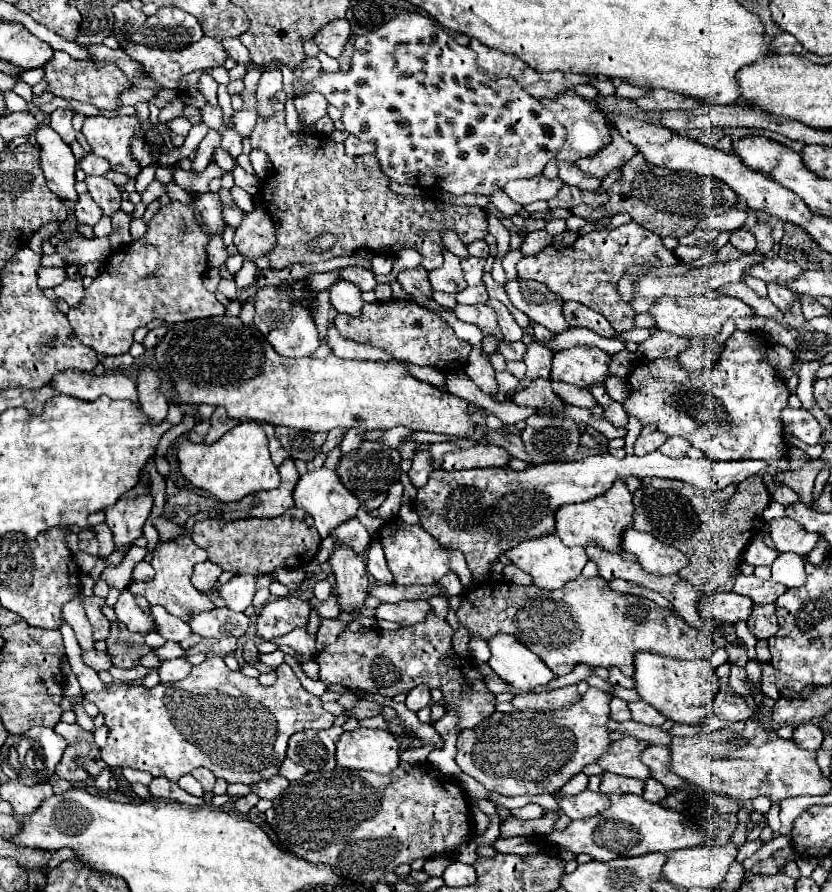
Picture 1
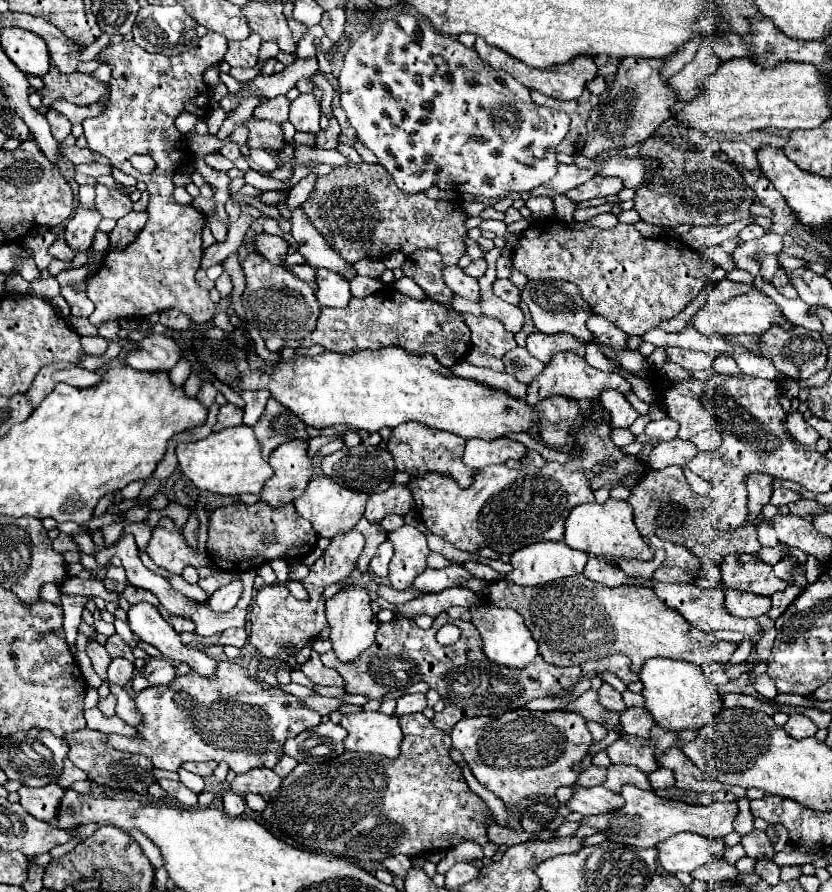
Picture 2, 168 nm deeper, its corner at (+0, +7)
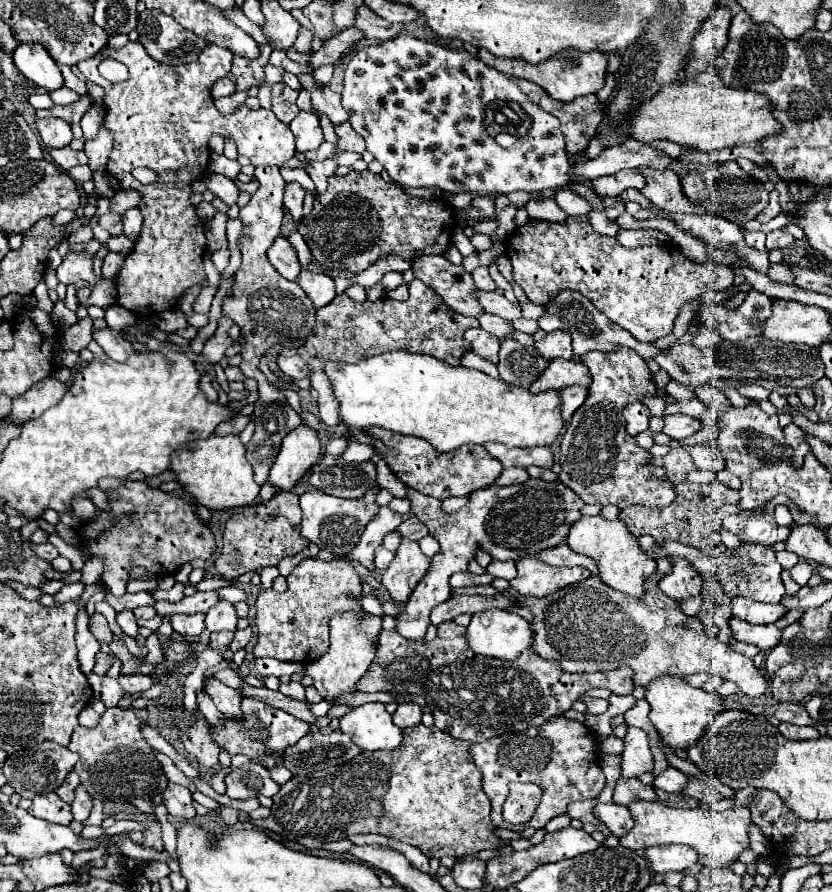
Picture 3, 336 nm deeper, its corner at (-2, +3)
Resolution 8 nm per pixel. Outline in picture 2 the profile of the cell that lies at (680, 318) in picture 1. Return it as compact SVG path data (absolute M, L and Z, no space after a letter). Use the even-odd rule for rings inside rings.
M751 290L743 296L735 296L725 304L705 302L689 324L701 334L763 334L771 324L781 324L783 328L789 328L789 322L781 314L779 306L759 290Z

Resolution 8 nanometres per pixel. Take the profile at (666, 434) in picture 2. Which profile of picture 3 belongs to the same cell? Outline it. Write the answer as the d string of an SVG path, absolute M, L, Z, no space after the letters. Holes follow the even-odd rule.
M671 414L665 418L663 434L671 436L675 440L683 440L687 436L693 436L699 428L701 428L701 422L697 418L691 418L685 414Z

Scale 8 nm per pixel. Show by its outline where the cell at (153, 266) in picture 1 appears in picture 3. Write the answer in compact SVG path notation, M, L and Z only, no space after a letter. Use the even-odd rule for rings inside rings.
M127 42L123 48L105 46L97 56L77 64L85 78L105 88L107 114L103 126L113 134L107 172L119 180L121 190L137 190L141 194L141 234L115 280L119 304L135 314L159 314L169 310L187 288L205 278L205 230L189 198L193 194L191 186L201 180L207 170L211 134L231 138L239 154L247 156L253 166L281 166L295 154L293 132L287 124L277 120L271 110L241 106L233 114L221 114L215 108L211 88L219 78L227 76L231 60L233 54L229 50L207 44L195 62L167 66L153 60L141 42ZM105 58L123 62L131 74L129 80L111 84L101 78L97 66ZM137 166L151 168L159 180L141 184L131 174Z

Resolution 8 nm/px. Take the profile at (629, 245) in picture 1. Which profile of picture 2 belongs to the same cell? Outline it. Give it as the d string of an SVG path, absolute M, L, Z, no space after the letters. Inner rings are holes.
M559 220L535 222L529 226L521 238L519 248L513 254L513 266L533 280L549 280L561 278L573 282L593 312L607 316L617 328L621 328L629 336L643 336L647 330L655 328L659 320L671 318L681 312L705 286L709 274L715 264L701 258L695 250L685 246L681 240L675 240L671 246L665 240L645 238L633 224L619 222L615 228L585 228L585 230L569 230L565 223Z

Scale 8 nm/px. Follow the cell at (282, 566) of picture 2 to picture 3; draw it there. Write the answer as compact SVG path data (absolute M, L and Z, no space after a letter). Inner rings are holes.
M269 566L269 568L263 568L259 574L261 574L261 590L267 590L271 588L273 580L279 576L279 570L275 566Z

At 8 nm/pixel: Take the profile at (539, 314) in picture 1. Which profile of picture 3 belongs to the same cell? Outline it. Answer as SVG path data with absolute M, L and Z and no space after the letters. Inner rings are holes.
M563 290L557 294L557 298L545 306L547 310L547 316L543 316L539 320L539 328L543 328L545 332L553 332L553 330L561 330L565 328L567 332L571 332L573 336L573 350L577 356L583 356L591 350L601 350L601 352L613 352L617 348L629 348L629 350L635 350L643 360L653 360L657 354L661 352L667 352L667 350L661 350L657 348L655 344L645 344L645 342L639 342L631 336L631 332L625 332L621 326L617 326L615 322L611 322L605 314L601 314L585 296L581 296L579 292L573 292L573 290Z

